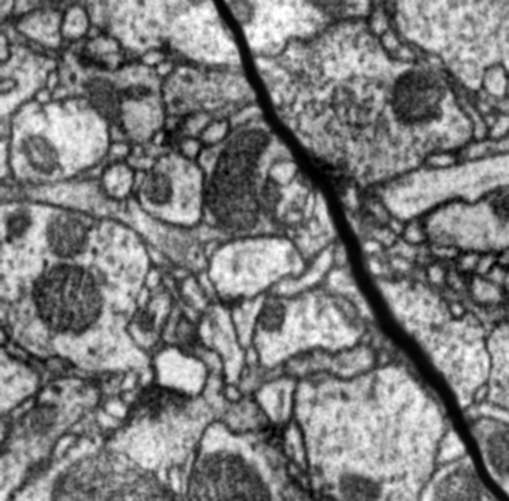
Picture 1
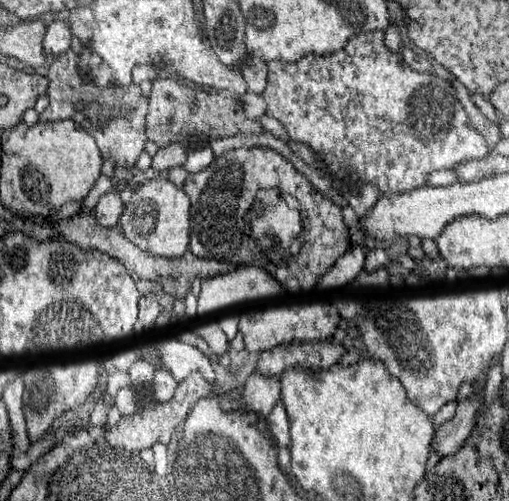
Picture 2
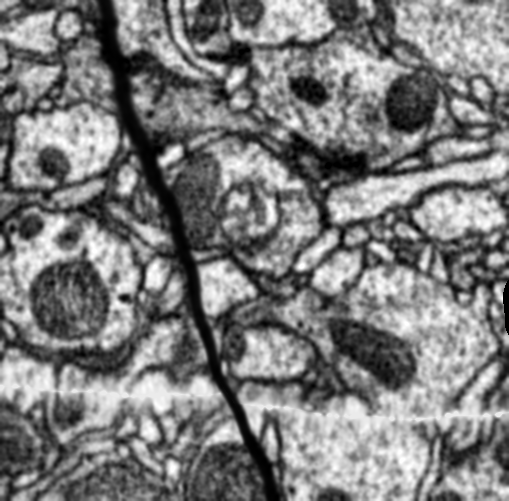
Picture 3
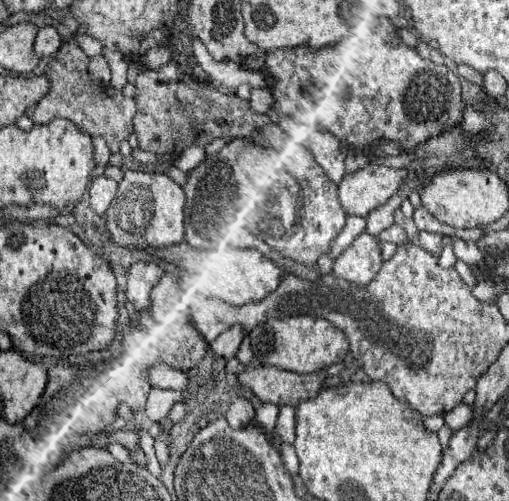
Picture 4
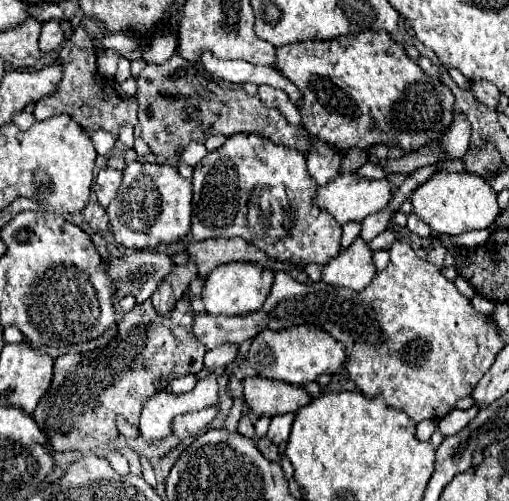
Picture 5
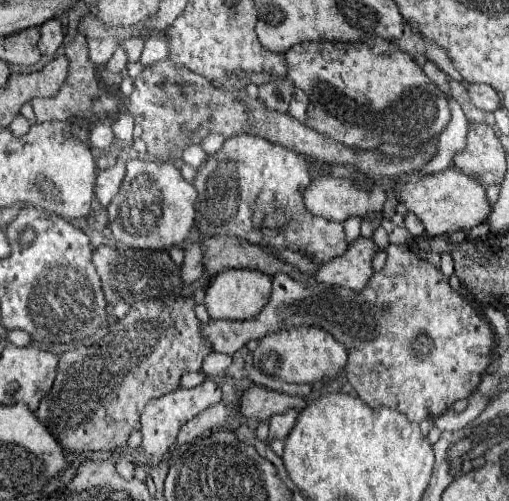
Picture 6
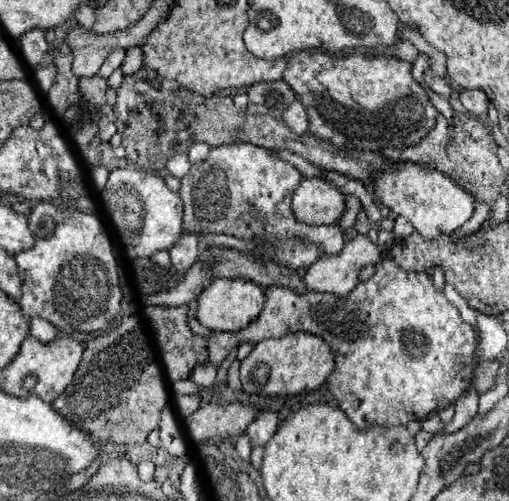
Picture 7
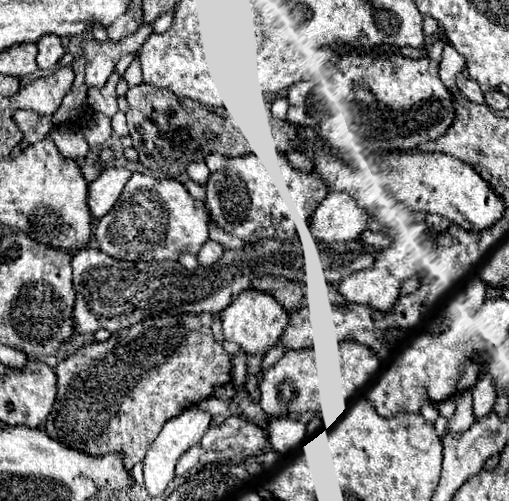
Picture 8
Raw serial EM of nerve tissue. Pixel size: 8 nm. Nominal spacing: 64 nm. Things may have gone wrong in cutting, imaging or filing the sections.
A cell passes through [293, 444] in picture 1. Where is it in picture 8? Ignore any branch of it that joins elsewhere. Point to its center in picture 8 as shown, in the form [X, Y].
[288, 437]

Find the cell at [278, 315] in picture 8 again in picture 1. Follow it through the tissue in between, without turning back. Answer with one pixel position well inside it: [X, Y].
[246, 267]

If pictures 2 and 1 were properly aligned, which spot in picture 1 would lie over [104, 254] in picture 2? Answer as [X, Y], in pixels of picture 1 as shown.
[112, 222]

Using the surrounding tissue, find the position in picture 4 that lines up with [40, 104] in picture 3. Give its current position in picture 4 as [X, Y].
[19, 118]

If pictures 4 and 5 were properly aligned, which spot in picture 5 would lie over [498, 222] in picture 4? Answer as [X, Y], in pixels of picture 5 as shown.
[493, 229]

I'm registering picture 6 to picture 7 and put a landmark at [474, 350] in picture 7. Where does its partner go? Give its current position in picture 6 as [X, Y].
[482, 346]

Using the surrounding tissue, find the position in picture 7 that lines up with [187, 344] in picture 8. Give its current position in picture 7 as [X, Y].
[168, 334]

